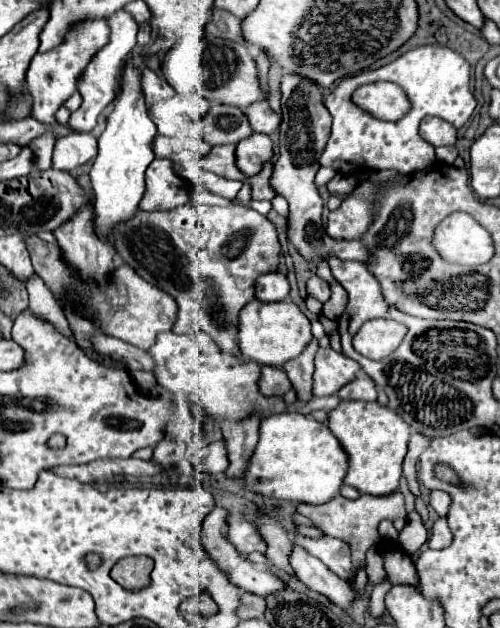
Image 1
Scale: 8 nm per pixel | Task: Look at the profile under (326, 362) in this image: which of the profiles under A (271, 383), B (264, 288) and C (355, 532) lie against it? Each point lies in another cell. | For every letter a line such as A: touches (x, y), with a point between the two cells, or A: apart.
A: apart
B: apart
C: apart

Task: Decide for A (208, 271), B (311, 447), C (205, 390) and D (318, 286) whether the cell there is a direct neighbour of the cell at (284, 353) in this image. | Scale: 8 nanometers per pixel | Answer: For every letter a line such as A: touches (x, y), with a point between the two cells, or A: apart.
A: touches (237, 327)
B: apart
C: touches (252, 359)
D: apart

